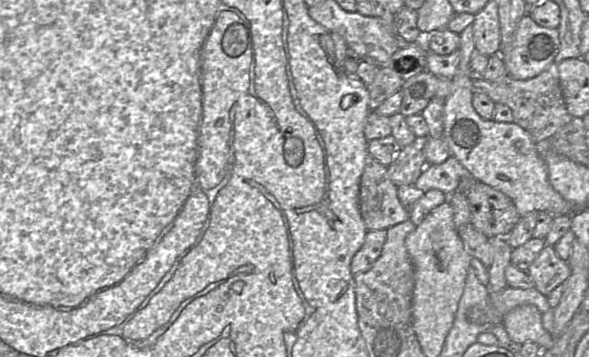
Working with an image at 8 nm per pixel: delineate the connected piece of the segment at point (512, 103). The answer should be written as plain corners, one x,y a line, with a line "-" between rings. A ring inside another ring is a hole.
555,62
539,75
526,80
516,80
507,74
497,81
474,77
473,89
485,93
495,104
508,106
512,111
513,122
526,130
535,142
551,137
573,119
566,109
559,83
558,64

